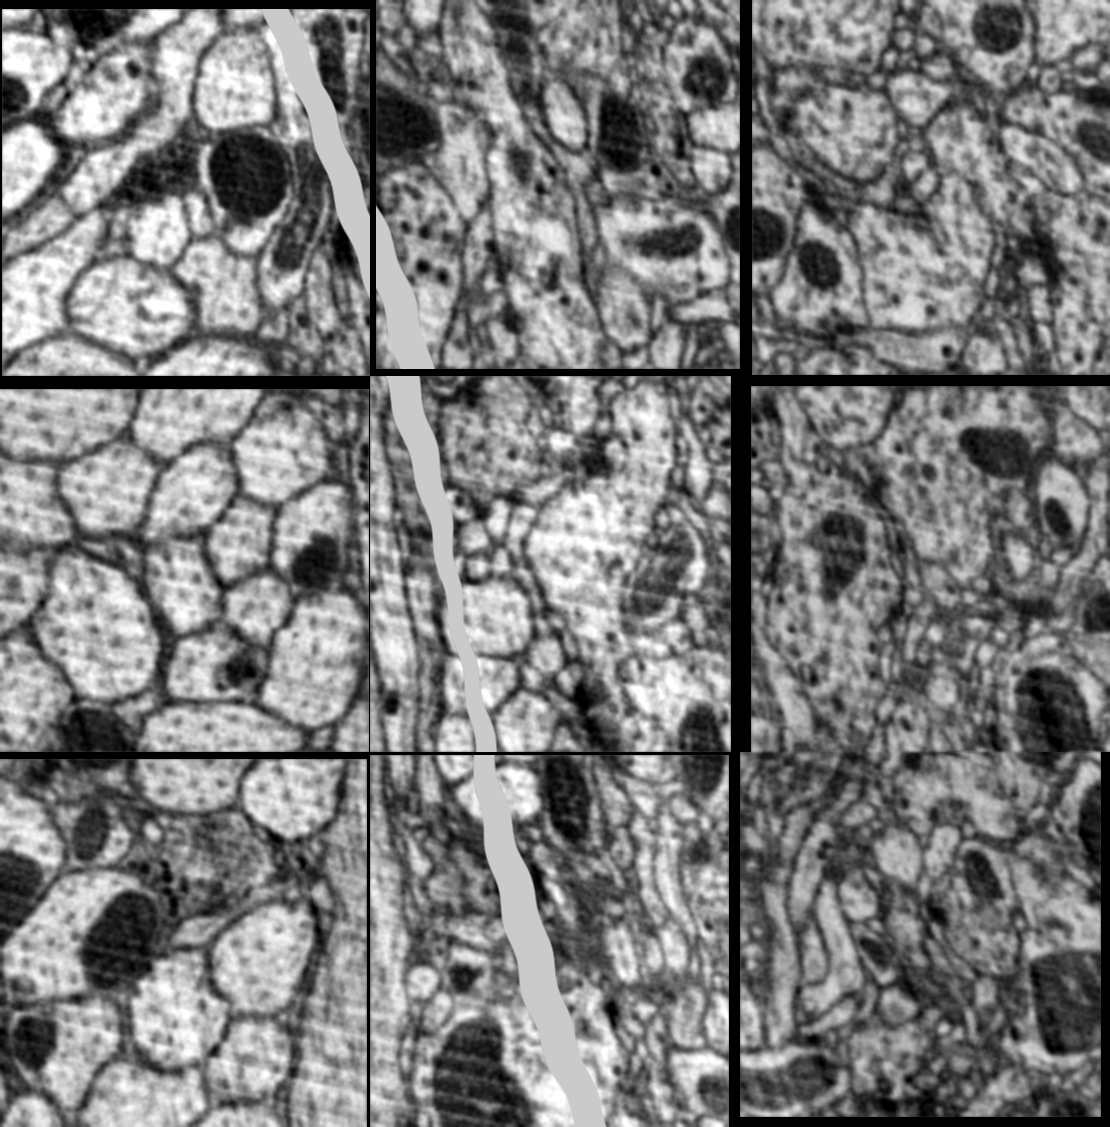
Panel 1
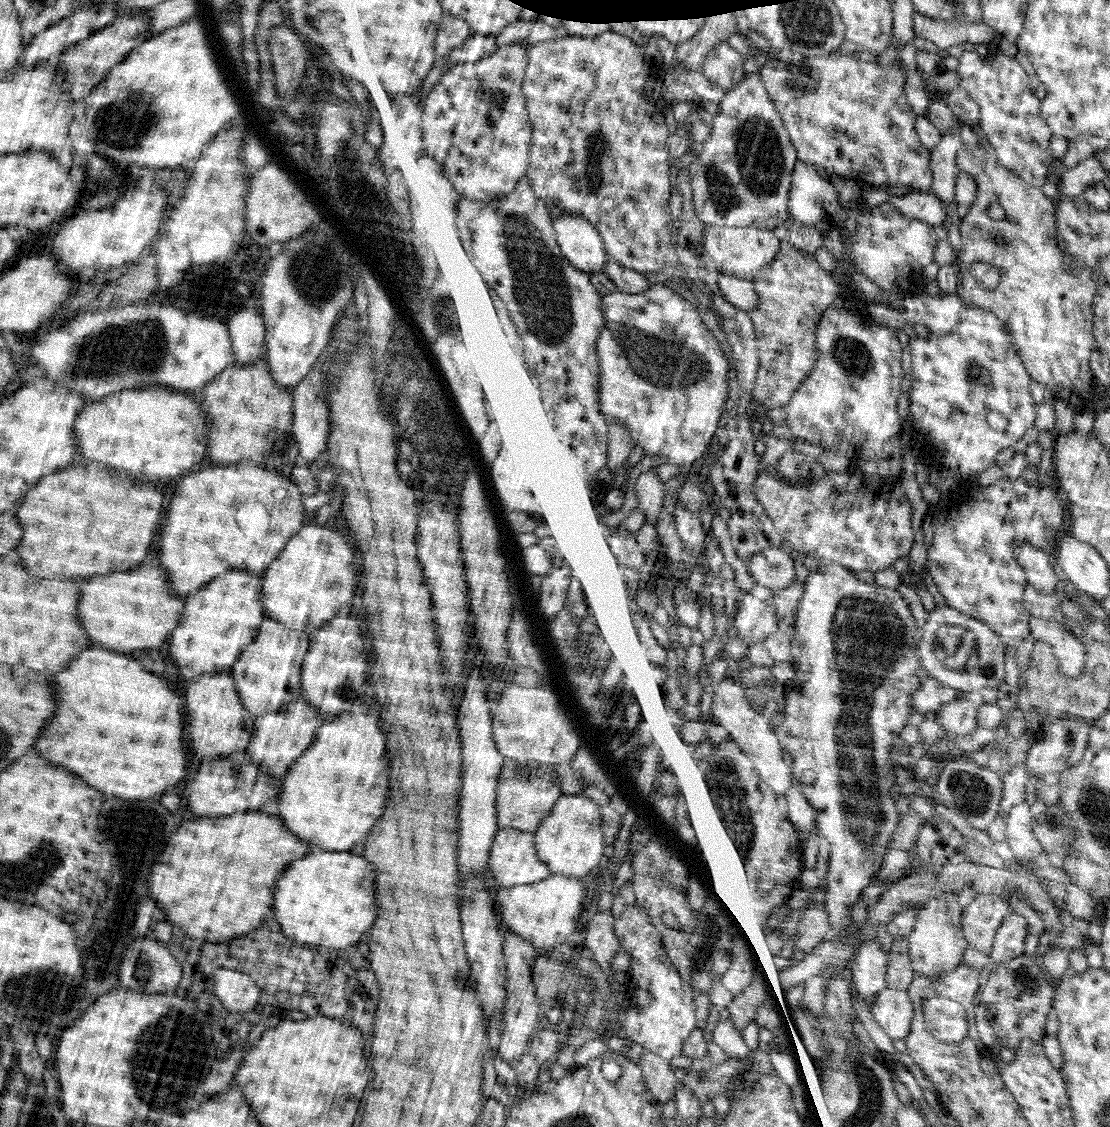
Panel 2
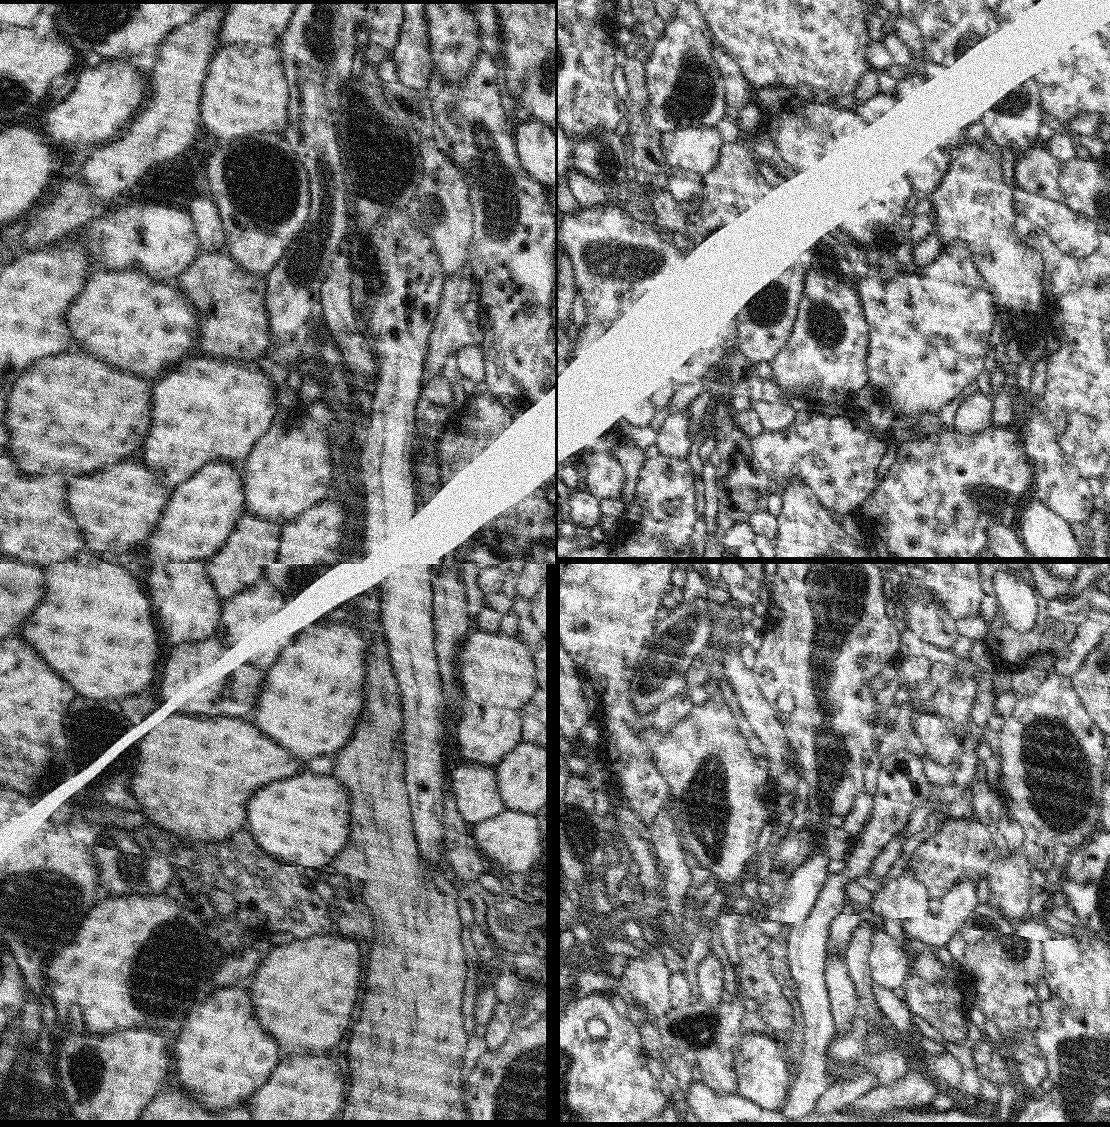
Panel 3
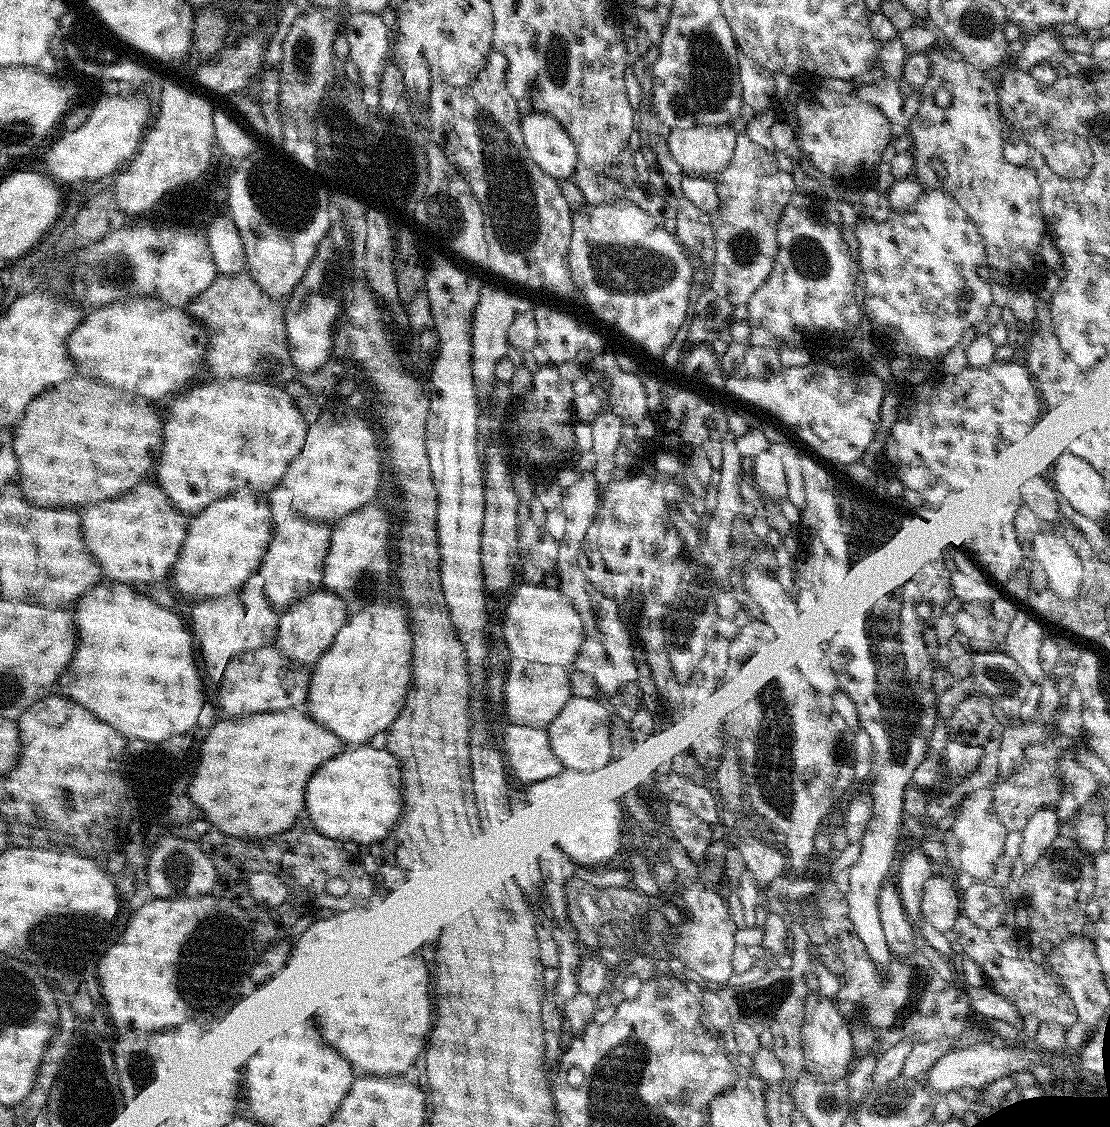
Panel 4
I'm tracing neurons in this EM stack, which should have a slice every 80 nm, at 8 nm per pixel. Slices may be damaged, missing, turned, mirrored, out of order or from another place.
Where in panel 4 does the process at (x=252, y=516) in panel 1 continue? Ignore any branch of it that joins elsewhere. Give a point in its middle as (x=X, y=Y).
(x=290, y=565)

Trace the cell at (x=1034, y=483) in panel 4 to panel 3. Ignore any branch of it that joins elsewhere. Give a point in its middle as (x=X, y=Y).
(x=1002, y=541)

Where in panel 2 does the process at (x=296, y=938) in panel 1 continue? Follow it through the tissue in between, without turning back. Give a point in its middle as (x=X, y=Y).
(x=305, y=1078)

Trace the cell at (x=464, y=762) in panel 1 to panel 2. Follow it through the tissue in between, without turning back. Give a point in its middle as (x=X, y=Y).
(x=512, y=862)

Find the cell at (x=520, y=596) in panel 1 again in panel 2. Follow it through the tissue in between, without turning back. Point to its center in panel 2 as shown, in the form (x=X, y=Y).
(x=532, y=727)

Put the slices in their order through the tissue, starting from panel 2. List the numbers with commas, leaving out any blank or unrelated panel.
2, 4, 3, 1

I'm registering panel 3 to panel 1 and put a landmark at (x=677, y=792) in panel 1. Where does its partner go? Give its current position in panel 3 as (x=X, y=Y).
(x=686, y=843)

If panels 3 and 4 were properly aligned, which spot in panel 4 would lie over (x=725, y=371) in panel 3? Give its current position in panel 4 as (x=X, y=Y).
(x=706, y=317)

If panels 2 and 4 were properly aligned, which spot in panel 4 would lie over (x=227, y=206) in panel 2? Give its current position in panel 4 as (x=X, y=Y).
(x=191, y=124)

